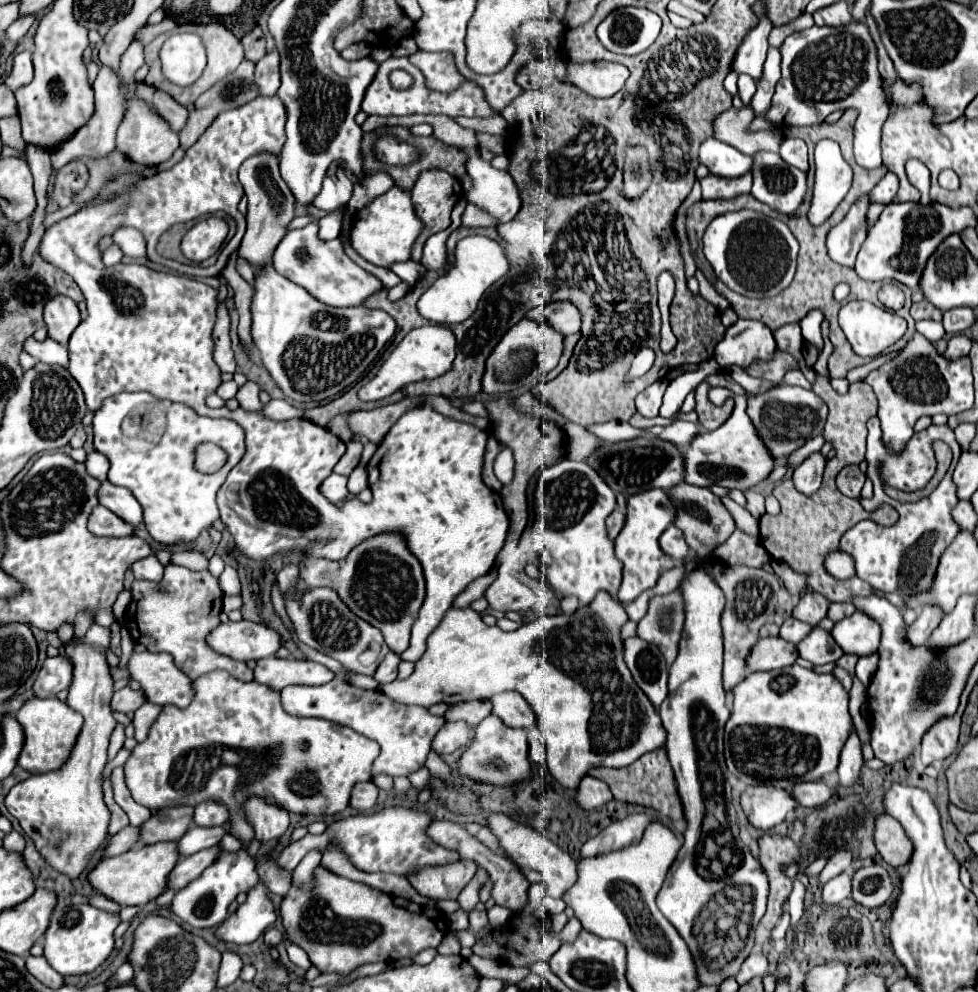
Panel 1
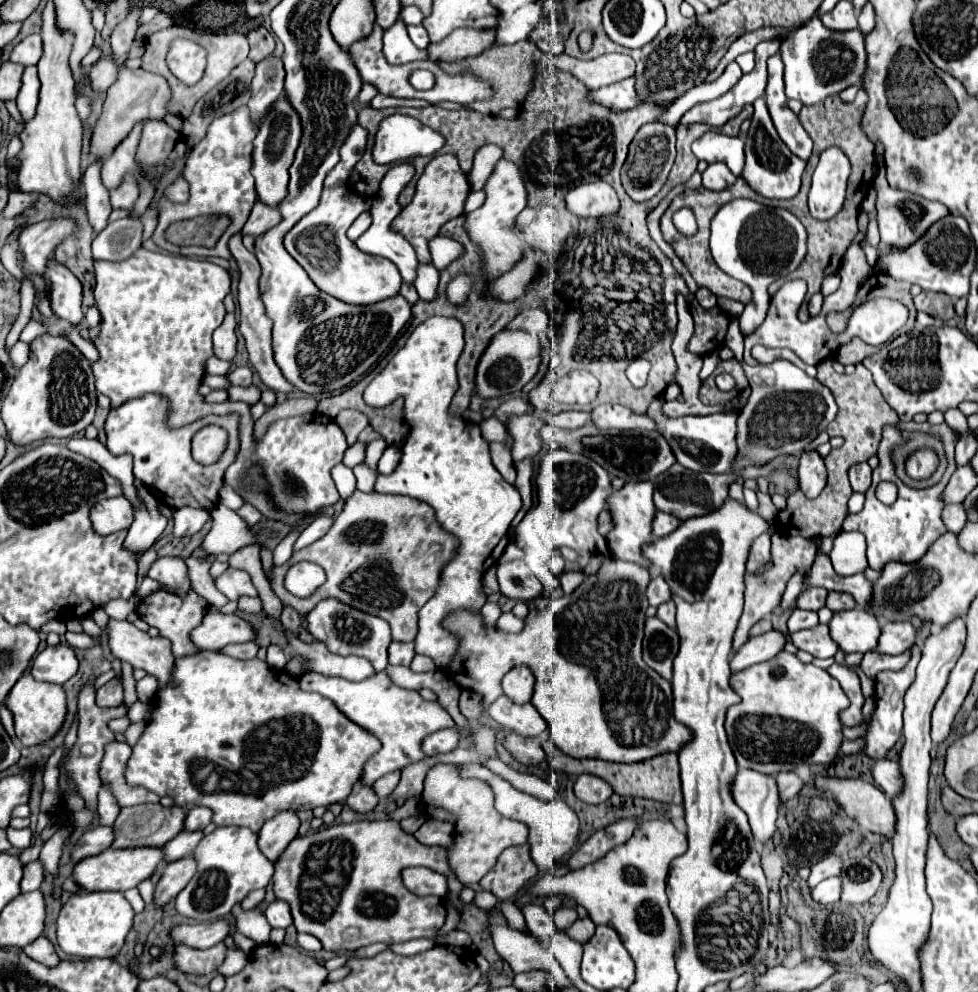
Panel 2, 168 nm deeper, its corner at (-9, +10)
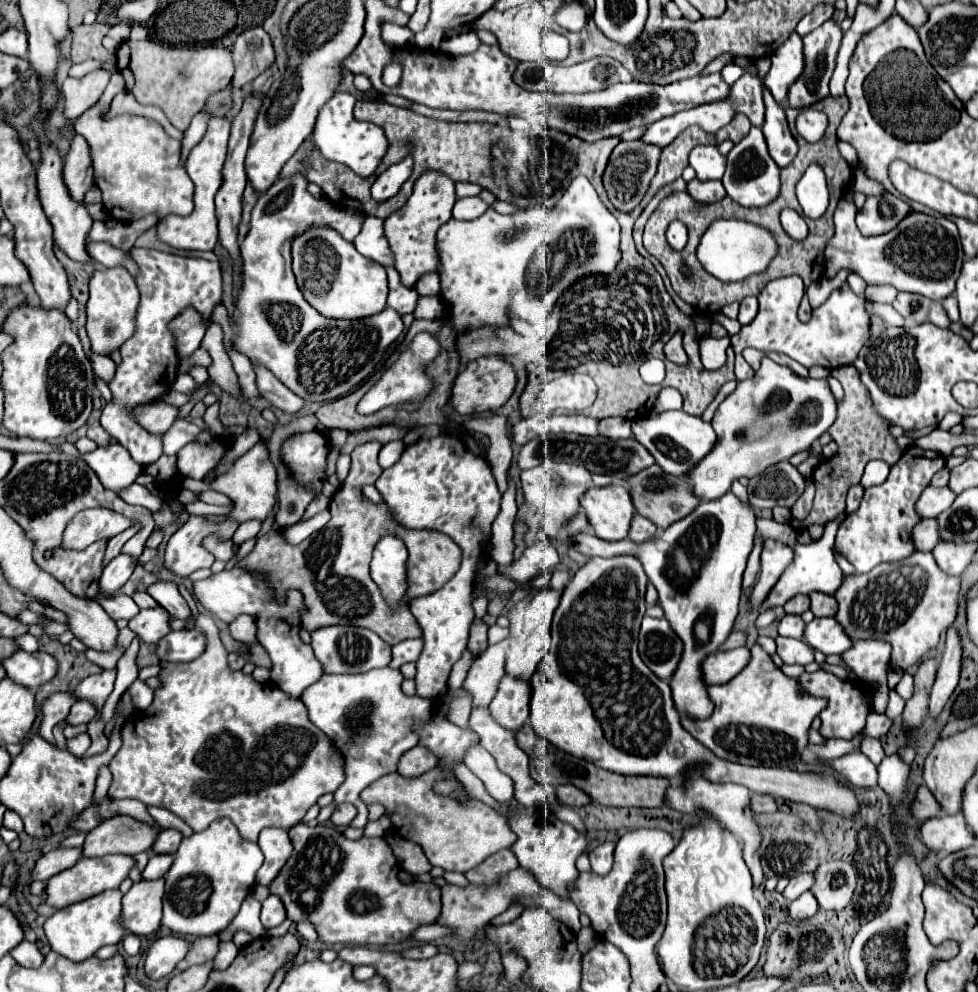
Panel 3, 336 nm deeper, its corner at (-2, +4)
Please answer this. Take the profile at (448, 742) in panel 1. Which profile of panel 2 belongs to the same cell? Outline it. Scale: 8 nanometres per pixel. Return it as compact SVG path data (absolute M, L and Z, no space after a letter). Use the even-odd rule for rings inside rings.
M448 728L448 730L438 730L422 740L422 752L426 756L436 756L442 752L452 752L458 748L458 730Z

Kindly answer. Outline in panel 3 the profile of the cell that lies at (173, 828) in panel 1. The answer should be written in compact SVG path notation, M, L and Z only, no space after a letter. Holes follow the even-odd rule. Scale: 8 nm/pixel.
M115 816L107 822L101 822L87 834L83 850L89 858L107 854L135 856L141 852L149 852L157 836L159 830L155 826L143 824L131 816Z

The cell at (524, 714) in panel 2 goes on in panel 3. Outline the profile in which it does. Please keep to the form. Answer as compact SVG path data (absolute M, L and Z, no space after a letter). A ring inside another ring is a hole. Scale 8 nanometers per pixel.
M503 676L499 690L489 704L493 718L511 732L521 730L529 718L529 682Z

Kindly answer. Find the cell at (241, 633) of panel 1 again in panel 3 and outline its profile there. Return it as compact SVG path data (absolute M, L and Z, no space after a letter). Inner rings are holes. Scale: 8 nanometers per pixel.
M199 628L179 630L167 634L157 644L157 656L159 660L169 660L169 662L191 662L205 652L205 646L207 646L207 636Z

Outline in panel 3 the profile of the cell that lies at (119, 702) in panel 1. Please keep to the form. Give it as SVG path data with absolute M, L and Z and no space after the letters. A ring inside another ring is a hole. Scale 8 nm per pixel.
M79 700L73 708L71 714L67 716L69 724L87 724L97 716L97 706L91 700Z

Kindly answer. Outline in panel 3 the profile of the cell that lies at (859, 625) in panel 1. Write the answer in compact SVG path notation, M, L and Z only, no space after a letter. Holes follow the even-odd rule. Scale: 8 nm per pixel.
M813 618L805 628L805 640L827 656L843 654L853 646L853 640L835 618Z

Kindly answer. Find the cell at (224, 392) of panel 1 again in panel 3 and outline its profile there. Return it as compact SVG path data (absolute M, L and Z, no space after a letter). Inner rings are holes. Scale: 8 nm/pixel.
M179 374L175 384L173 384L173 390L185 392L185 394L193 394L197 390L197 384L195 384L195 380L189 374Z

